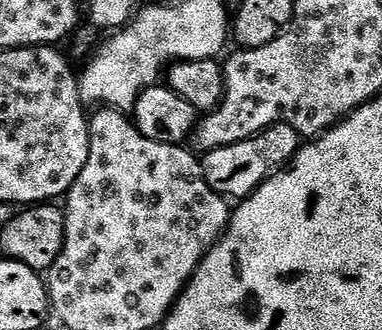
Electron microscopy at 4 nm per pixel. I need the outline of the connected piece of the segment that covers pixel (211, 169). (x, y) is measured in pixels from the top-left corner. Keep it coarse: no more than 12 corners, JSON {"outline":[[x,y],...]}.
{"outline":[[277,123],[205,152],[202,176],[241,201],[294,158],[300,136]]}

